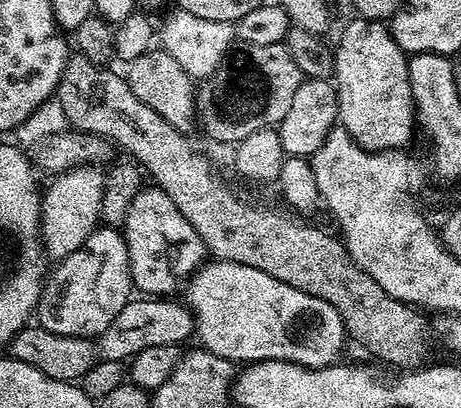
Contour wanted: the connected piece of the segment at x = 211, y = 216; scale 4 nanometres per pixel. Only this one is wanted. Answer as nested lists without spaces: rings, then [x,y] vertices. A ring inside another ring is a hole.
[[[78,54],[68,55],[67,65],[59,79],[57,99],[61,110],[65,110],[68,125],[77,132],[89,132],[100,136],[113,146],[125,148],[130,159],[145,169],[146,175],[153,179],[154,187],[169,194],[173,198],[173,206],[181,210],[185,222],[197,230],[208,253],[216,260],[237,262],[241,266],[253,266],[253,270],[265,270],[273,278],[293,286],[297,290],[305,290],[305,294],[313,294],[325,302],[329,302],[343,316],[343,326],[350,339],[356,340],[365,351],[395,368],[415,368],[418,364],[428,363],[427,355],[431,352],[431,328],[423,321],[418,307],[406,304],[403,300],[393,298],[365,270],[361,270],[353,262],[347,252],[347,245],[338,235],[330,236],[323,228],[314,228],[311,224],[302,224],[294,215],[286,216],[275,208],[266,208],[263,204],[254,204],[243,196],[238,196],[221,177],[215,168],[187,141],[188,137],[178,132],[157,110],[145,106],[137,94],[127,85],[126,79],[119,76],[107,66],[89,62],[89,58]]]

